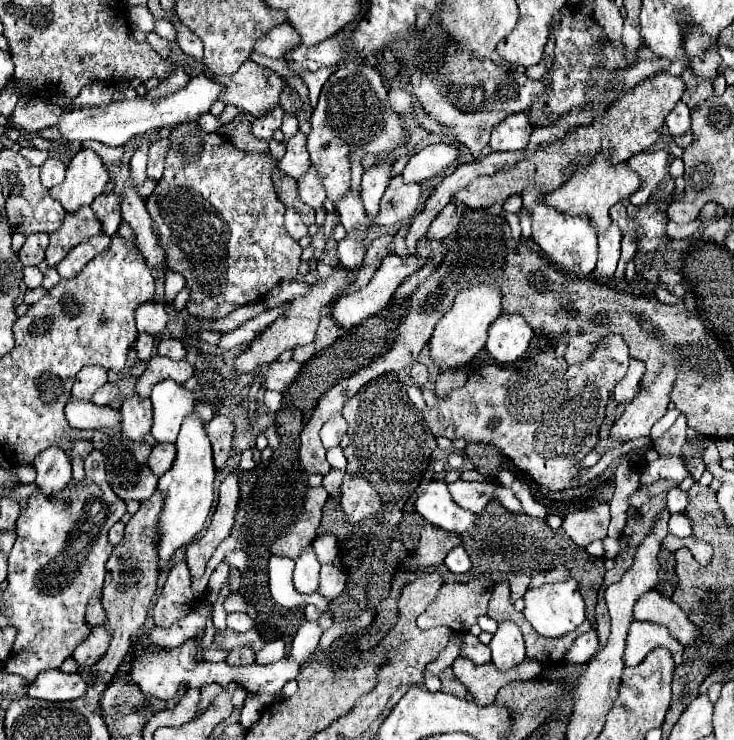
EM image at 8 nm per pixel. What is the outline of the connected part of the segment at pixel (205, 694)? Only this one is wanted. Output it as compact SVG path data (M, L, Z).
M212 683L212 685L204 685L204 687L200 689L200 709L198 709L196 717L198 717L200 713L204 713L204 709L212 703L212 699L214 699L220 691L222 691L222 687L216 685L216 683Z

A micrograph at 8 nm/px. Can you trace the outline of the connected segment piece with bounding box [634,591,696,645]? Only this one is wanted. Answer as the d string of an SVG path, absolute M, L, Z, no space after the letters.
M648 591L636 601L634 619L666 627L680 645L688 645L696 639L696 629L682 609L672 599L656 591Z

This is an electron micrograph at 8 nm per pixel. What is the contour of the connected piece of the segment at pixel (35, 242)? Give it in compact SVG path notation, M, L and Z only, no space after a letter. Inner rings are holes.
M36 233L36 235L28 235L22 249L20 249L20 261L22 265L38 265L44 259L44 251L48 245L48 235L44 233Z

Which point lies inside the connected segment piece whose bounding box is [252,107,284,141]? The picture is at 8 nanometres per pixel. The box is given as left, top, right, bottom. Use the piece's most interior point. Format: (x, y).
(263, 127)

